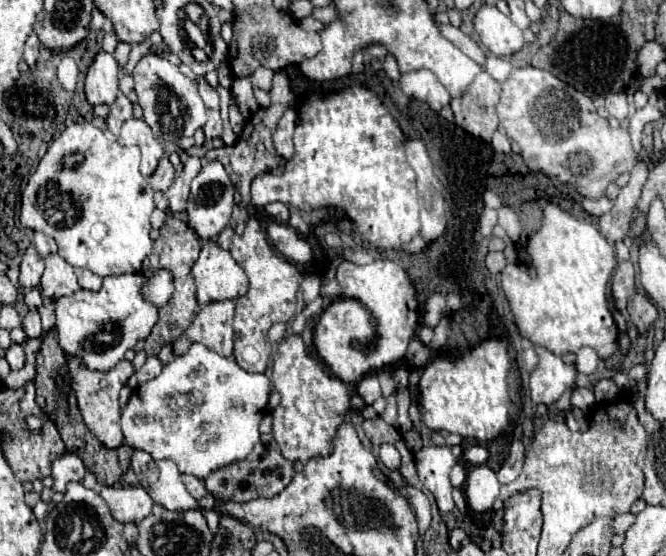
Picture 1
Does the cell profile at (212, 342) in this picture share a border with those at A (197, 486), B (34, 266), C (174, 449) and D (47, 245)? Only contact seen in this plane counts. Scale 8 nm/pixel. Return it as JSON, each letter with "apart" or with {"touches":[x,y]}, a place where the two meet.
{"A":"apart","B":"apart","C":{"touches":[216,351]},"D":"apart"}

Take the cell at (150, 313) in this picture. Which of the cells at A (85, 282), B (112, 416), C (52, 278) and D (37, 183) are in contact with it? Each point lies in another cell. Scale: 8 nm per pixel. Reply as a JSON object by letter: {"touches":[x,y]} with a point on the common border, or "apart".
{"A":{"touches":[92,290]},"B":{"touches":[92,368]},"C":{"touches":[67,295]},"D":{"touches":[122,273]}}

